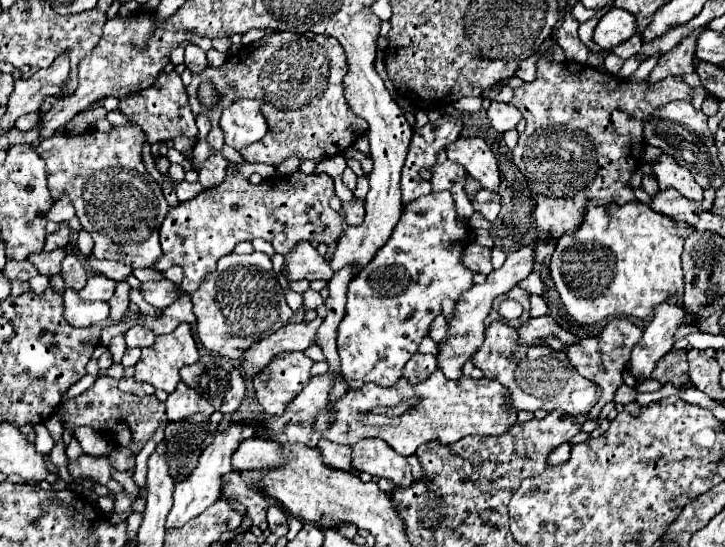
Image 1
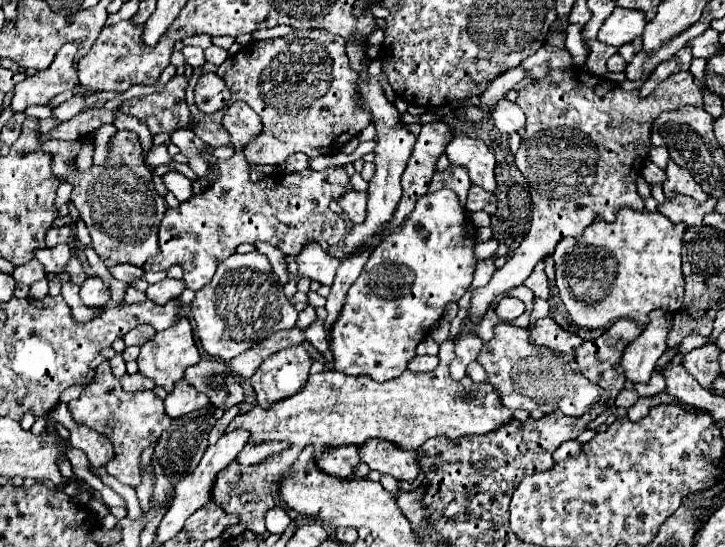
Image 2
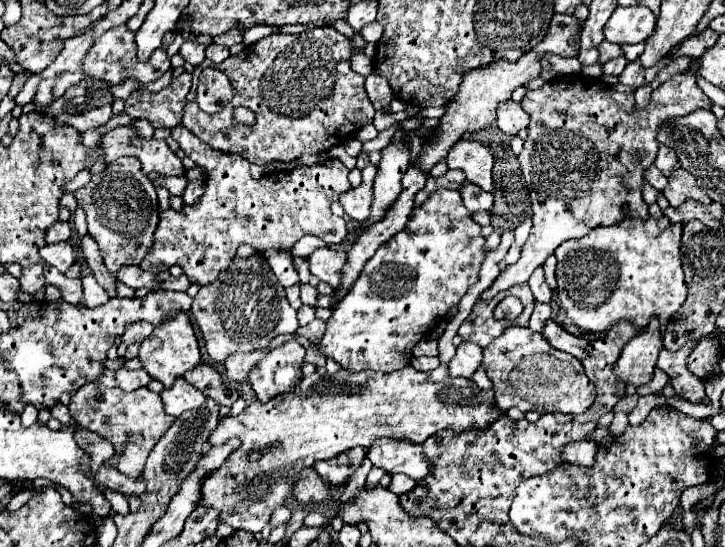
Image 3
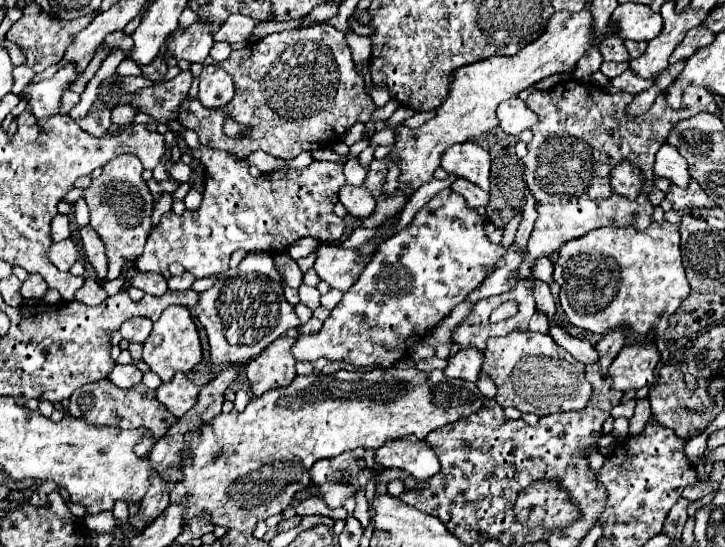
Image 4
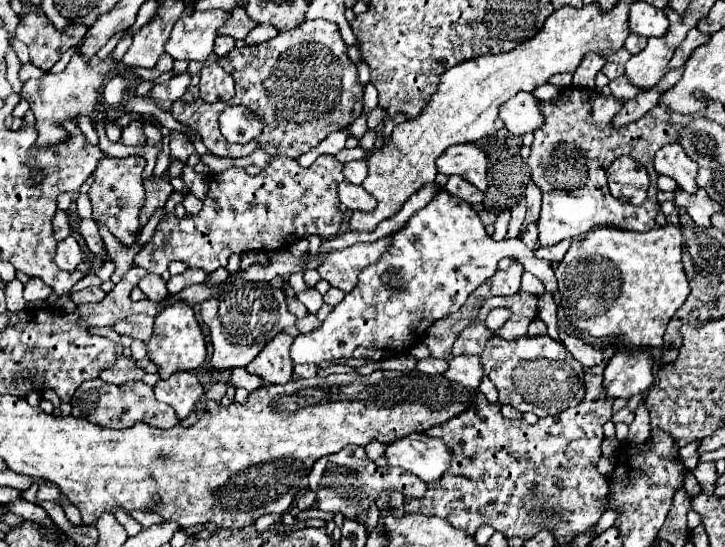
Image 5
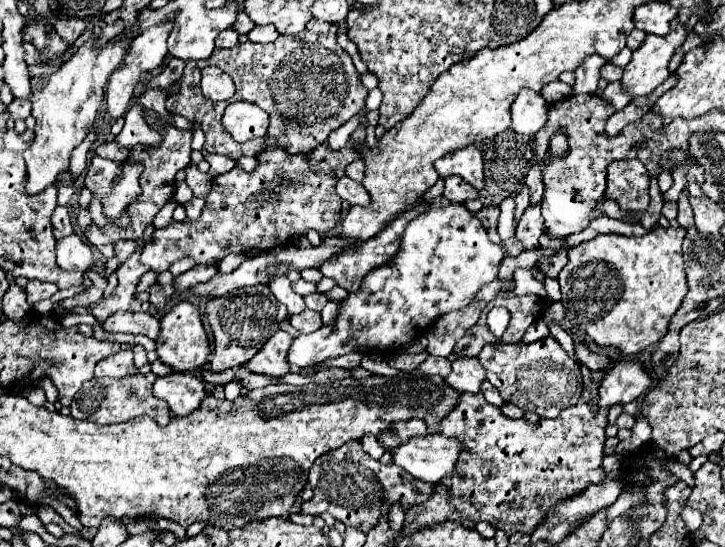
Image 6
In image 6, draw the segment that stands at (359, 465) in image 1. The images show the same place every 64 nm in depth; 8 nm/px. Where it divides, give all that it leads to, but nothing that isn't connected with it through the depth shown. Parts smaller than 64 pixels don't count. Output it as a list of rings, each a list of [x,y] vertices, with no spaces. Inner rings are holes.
[[[440,434],[412,436],[408,442],[390,450],[392,462],[414,478],[436,484],[456,466],[460,442]]]

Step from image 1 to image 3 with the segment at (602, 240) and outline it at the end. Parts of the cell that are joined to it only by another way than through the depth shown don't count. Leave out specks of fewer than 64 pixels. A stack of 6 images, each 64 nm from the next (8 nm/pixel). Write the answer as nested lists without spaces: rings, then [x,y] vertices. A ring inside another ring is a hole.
[[[626,216],[622,222],[612,226],[598,226],[578,240],[566,240],[554,252],[558,258],[556,280],[558,298],[566,308],[572,322],[588,332],[604,332],[618,320],[632,320],[638,328],[648,326],[650,318],[658,318],[662,328],[668,324],[670,316],[686,300],[686,284],[682,274],[681,237],[683,224],[672,224],[666,216],[634,218]]]

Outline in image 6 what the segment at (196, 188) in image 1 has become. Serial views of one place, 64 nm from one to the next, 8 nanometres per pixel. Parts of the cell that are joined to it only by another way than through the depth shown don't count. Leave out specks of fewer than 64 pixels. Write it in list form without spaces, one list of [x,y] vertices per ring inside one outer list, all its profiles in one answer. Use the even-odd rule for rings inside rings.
[[[164,122],[164,138],[160,148],[154,150],[146,150],[146,146],[134,146],[132,148],[132,156],[128,158],[130,162],[142,162],[146,168],[140,176],[140,186],[142,186],[142,194],[136,198],[136,202],[132,202],[132,210],[130,210],[130,218],[132,218],[132,226],[130,228],[116,228],[112,222],[108,222],[106,230],[98,230],[96,226],[88,228],[86,238],[98,248],[98,252],[102,252],[104,258],[112,258],[114,256],[114,244],[116,240],[136,240],[142,236],[144,228],[148,224],[152,224],[154,216],[160,212],[160,208],[172,200],[174,196],[174,176],[178,170],[184,170],[190,164],[190,142],[192,142],[192,132],[186,130],[178,130],[170,124]]]

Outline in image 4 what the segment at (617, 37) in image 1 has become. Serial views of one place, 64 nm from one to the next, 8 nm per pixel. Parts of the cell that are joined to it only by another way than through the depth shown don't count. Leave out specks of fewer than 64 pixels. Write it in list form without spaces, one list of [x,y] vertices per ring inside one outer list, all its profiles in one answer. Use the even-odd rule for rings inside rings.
[[[620,4],[614,10],[608,26],[622,40],[648,42],[660,34],[662,18],[660,18],[660,14],[652,12],[648,6]]]

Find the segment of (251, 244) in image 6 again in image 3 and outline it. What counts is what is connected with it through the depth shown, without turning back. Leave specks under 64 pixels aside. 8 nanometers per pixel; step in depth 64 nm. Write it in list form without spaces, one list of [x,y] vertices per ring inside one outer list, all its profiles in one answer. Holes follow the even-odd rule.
[[[184,126],[174,128],[172,138],[190,160],[206,168],[206,190],[198,204],[182,206],[180,212],[170,208],[160,214],[162,220],[156,228],[154,246],[152,252],[142,260],[142,270],[162,272],[178,264],[192,284],[204,286],[210,284],[218,276],[220,268],[224,268],[224,264],[236,256],[236,248],[240,244],[250,244],[258,252],[264,248],[290,252],[304,234],[314,234],[328,246],[344,240],[346,224],[330,210],[330,204],[338,200],[342,192],[352,188],[344,164],[312,164],[264,174],[260,180],[254,180],[250,176],[250,164],[246,158],[210,148]]]

